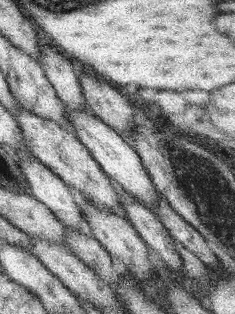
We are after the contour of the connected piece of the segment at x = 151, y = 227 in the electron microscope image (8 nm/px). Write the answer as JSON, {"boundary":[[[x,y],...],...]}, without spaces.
{"boundary":[[[112,181],[112,184],[119,194],[124,216],[133,225],[143,242],[151,246],[165,262],[165,266],[167,265],[177,274],[183,268],[183,260],[167,228],[152,210],[146,208],[135,196],[123,189],[117,181]]]}

